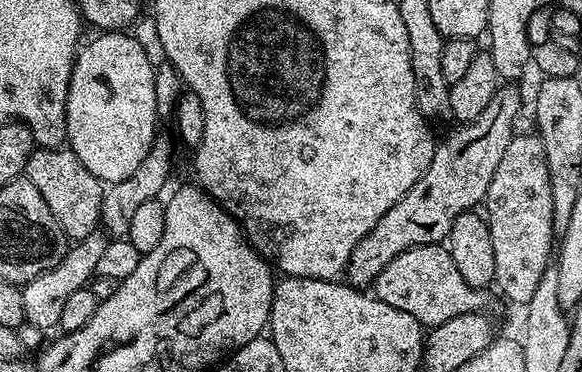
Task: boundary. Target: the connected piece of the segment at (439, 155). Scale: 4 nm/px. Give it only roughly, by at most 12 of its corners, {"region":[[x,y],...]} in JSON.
{"region":[[498,87],[479,118],[351,250],[365,290],[399,254],[441,244],[484,201],[513,140],[521,92]]}

